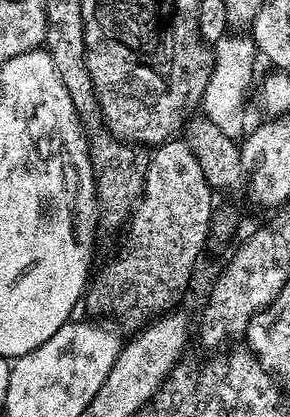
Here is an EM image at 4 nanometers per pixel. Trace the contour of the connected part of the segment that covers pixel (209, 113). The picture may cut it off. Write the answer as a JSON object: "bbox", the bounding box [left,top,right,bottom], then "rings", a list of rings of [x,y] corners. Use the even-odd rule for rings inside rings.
{"bbox":[200,33,258,141],"rings":[[[227,33],[212,45],[212,50],[214,53],[212,75],[208,79],[200,109],[206,119],[212,121],[225,136],[236,141],[246,131],[246,128],[244,129],[246,115],[242,111],[244,97],[252,81],[254,65],[256,61],[258,62],[257,47],[253,38],[247,34]]]}

